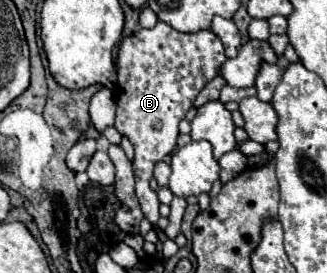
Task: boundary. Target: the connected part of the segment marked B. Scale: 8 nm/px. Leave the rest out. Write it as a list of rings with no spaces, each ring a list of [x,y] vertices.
[[[157,23],[151,29],[139,29],[131,37],[123,39],[117,55],[117,117],[115,129],[125,135],[133,147],[133,171],[135,171],[135,191],[145,217],[151,221],[153,231],[159,241],[167,235],[157,227],[159,221],[159,199],[149,187],[155,163],[163,161],[175,147],[179,137],[179,121],[191,109],[197,93],[209,83],[217,73],[221,63],[225,63],[225,49],[219,37],[211,29],[197,33],[181,33],[167,23]]]

